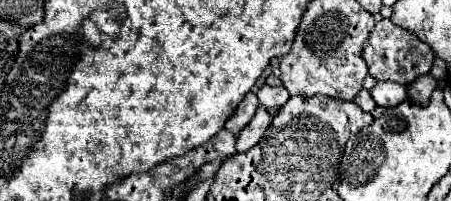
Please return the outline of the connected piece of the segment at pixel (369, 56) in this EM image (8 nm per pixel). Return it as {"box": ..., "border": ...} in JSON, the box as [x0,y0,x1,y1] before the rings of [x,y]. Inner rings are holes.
{"box":[363,19,435,83],"border":[[[383,19],[375,25],[369,39],[365,41],[363,57],[369,63],[369,75],[373,75],[379,81],[395,81],[395,83],[409,83],[419,75],[429,73],[435,53],[425,45],[423,41],[417,41],[413,33],[407,33],[405,29],[391,23],[391,19]]]}

